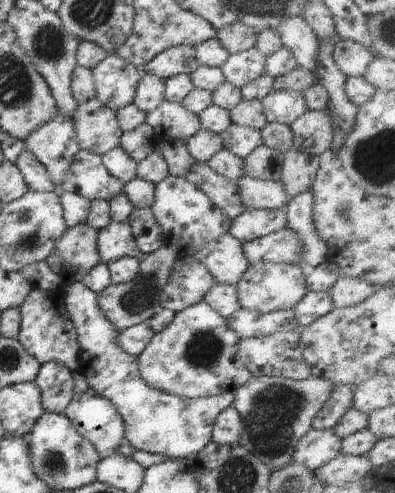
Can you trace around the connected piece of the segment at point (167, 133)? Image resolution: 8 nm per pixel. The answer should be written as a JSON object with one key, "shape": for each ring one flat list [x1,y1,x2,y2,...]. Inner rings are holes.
{"shape":[[169,101,161,102,155,110,146,113,146,123,169,141,186,141,201,129,198,115,183,108,181,103]]}

